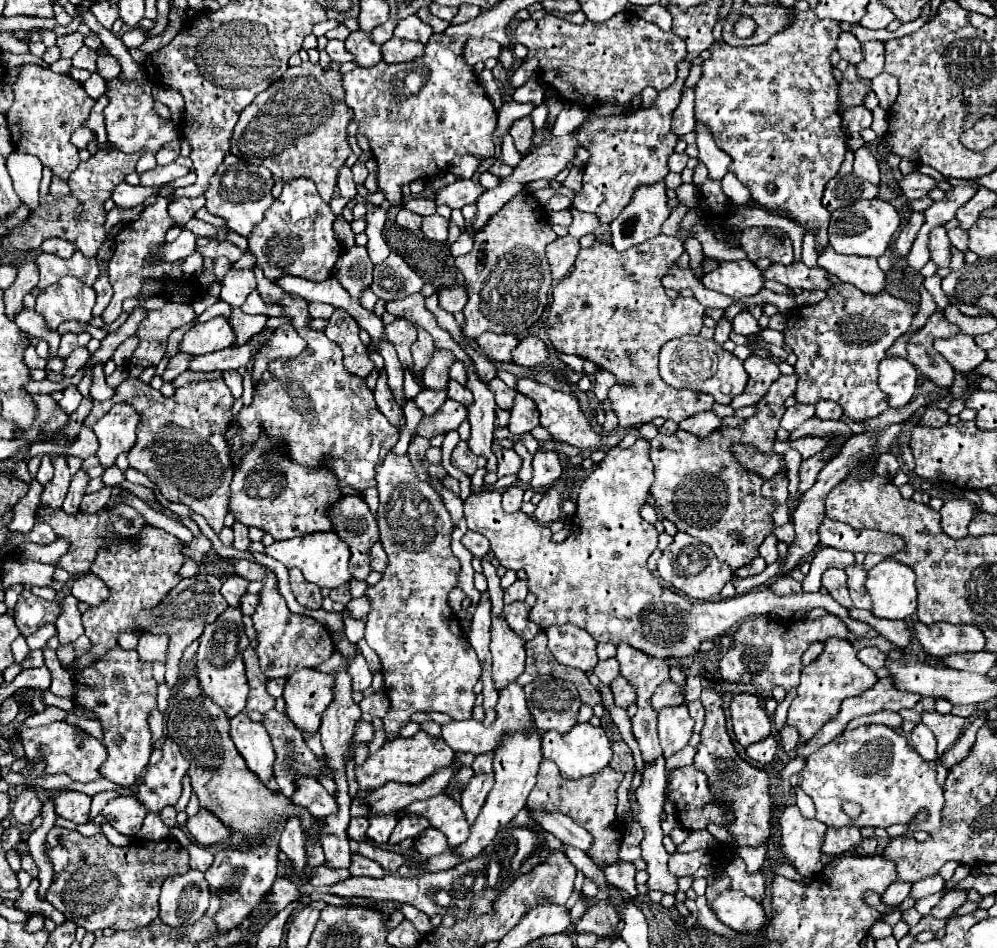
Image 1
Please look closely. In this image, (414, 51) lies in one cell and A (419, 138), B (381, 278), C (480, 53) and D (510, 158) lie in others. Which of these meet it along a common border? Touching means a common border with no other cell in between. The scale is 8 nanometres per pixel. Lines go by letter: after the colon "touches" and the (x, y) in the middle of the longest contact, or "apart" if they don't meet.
A: touches (407, 60)
B: apart
C: apart
D: apart

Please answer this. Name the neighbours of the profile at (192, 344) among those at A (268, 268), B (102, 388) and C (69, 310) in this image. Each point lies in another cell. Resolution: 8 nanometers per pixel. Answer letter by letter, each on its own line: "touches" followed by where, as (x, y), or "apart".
A: apart
B: apart
C: apart

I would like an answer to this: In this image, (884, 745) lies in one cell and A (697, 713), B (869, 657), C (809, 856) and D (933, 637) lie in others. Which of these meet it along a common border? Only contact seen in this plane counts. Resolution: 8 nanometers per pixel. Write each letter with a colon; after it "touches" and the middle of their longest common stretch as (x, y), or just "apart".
A: apart
B: apart
C: touches (821, 821)
D: apart

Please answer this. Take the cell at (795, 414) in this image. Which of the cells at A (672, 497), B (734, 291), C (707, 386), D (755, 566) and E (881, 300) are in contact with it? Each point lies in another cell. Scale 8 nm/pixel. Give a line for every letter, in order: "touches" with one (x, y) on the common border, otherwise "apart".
A: touches (782, 417)
B: apart
C: apart
D: apart
E: touches (806, 403)

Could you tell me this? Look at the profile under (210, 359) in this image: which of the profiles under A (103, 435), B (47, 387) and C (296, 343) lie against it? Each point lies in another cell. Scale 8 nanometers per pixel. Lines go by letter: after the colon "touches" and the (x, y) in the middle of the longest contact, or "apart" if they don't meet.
A: apart
B: apart
C: touches (266, 341)

